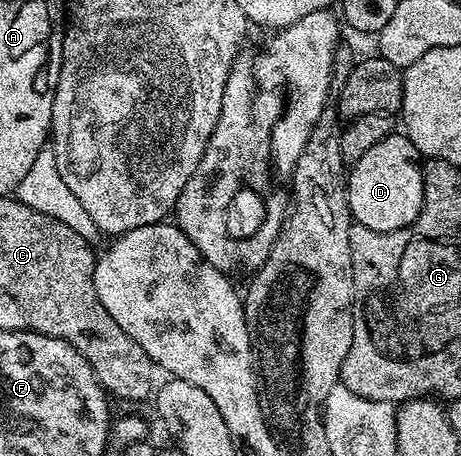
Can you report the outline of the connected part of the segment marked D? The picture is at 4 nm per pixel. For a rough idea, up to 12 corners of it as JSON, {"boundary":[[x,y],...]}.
{"boundary":[[405,133],[349,167],[351,219],[396,232],[422,211],[424,162]]}

